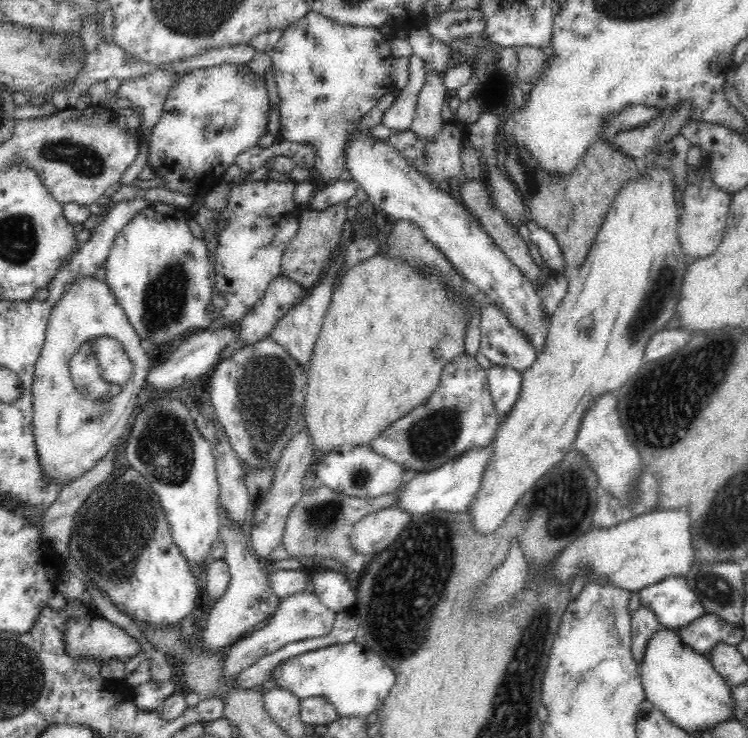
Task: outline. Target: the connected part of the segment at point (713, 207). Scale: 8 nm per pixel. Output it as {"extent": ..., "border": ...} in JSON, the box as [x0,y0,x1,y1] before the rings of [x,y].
{"extent":[678,157,732,259],"border":[[[702,157],[700,164],[693,169],[688,168],[686,190],[684,190],[683,211],[678,222],[678,236],[681,249],[686,256],[699,259],[710,256],[722,242],[727,221],[727,212],[732,195],[718,189],[712,180],[707,159]]]}

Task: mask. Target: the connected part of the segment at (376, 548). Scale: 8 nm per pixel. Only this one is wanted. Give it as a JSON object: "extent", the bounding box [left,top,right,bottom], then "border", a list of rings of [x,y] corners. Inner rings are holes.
{"extent":[349,505,413,564],"border":[[[396,505],[363,516],[349,535],[354,551],[365,556],[366,564],[370,563],[397,540],[413,517]]]}

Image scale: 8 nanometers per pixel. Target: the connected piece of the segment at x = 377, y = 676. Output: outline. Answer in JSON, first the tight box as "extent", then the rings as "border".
{"extent":[267,641,394,717],"border":[[[354,641],[298,654],[275,669],[267,681],[267,687],[284,688],[301,699],[313,696],[326,698],[330,705],[334,705],[338,717],[366,717],[372,714],[378,706],[382,706],[394,684],[392,668],[383,663],[377,654],[370,654],[362,644]]]}

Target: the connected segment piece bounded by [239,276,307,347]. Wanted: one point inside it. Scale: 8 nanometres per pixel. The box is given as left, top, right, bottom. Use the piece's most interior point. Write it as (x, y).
(282, 294)

